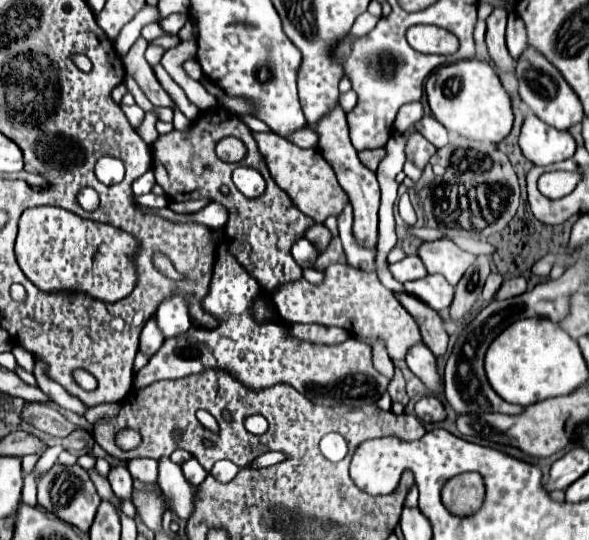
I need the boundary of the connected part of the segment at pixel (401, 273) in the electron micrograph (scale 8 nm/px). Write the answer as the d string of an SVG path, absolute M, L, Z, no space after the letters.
M407 256L407 258L403 258L397 264L389 264L389 270L391 270L393 278L397 282L401 282L401 284L427 276L427 270L425 270L423 262L417 256Z

